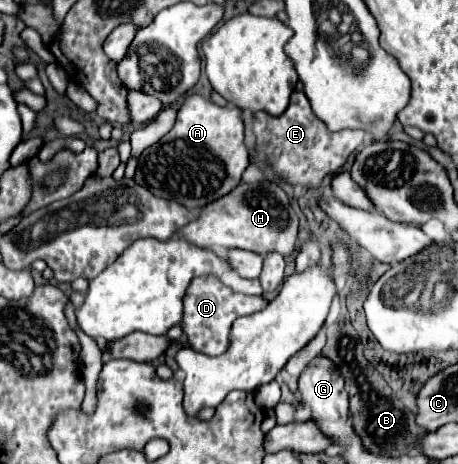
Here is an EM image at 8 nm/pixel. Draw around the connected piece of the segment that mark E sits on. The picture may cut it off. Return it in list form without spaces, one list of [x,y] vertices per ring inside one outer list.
[[[300,90],[292,92],[290,104],[282,116],[272,118],[266,112],[256,112],[252,130],[256,134],[256,152],[264,152],[268,166],[278,178],[302,188],[318,188],[324,176],[340,172],[348,156],[362,146],[366,136],[364,130],[328,130],[328,126],[316,118],[306,94]]]

